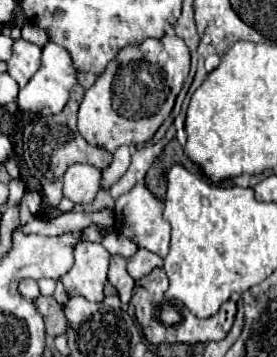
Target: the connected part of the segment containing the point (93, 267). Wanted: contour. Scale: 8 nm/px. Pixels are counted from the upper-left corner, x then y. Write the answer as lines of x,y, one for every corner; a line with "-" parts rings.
81,242
75,248
75,264
73,268
61,278
69,296
83,296
91,302
103,302
103,286
107,282
107,266
109,266
109,252
97,242

